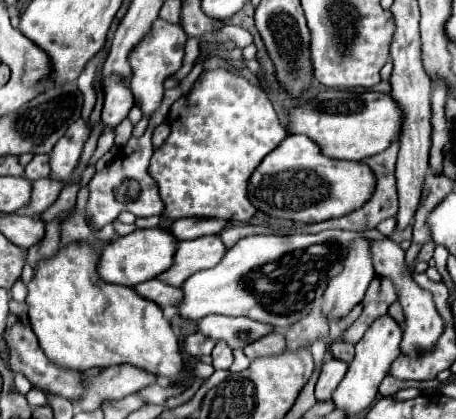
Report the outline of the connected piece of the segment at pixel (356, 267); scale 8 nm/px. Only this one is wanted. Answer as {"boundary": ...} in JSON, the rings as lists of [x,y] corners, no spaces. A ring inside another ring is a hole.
{"boundary":[[[355,238],[349,244],[347,256],[343,260],[343,270],[333,276],[325,288],[321,310],[325,318],[341,318],[357,306],[375,278],[375,270],[371,264],[371,240]]]}

